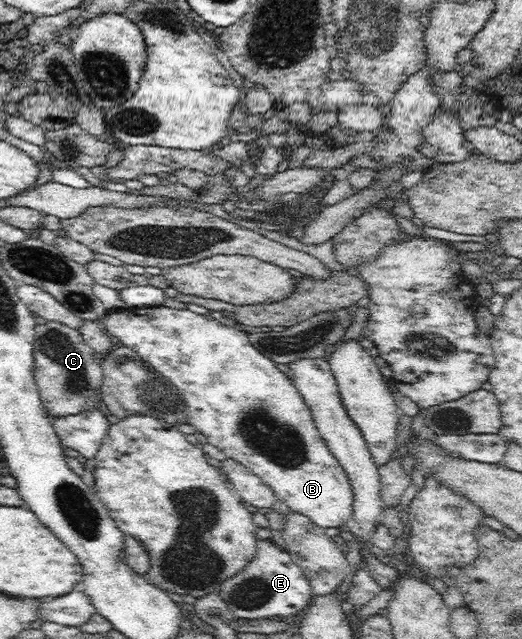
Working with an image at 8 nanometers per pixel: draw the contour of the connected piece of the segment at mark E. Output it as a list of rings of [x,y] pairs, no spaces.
[[[270,539],[258,540],[256,558],[235,576],[224,582],[218,593],[236,619],[282,620],[296,617],[310,604],[313,596],[308,578],[282,546]]]

